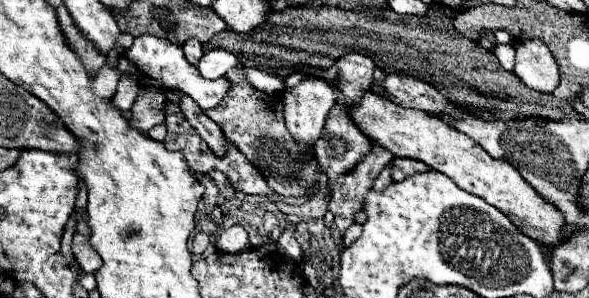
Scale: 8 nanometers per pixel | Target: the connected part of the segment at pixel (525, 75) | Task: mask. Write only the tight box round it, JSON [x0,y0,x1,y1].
[515,39,559,93]

